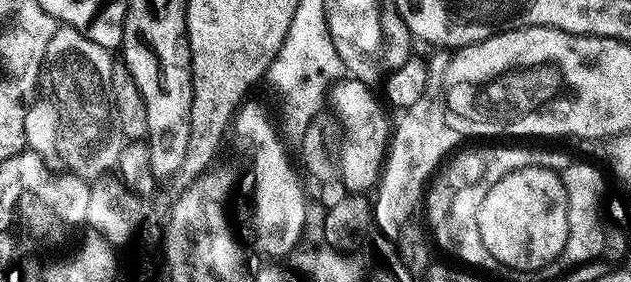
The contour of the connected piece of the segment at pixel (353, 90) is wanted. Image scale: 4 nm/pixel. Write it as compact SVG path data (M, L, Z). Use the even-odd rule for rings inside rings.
M343 76L328 90L328 106L334 109L338 122L342 125L342 138L346 143L336 150L338 177L351 194L366 194L373 191L382 176L383 163L391 139L392 124L382 112L373 90L358 78Z

